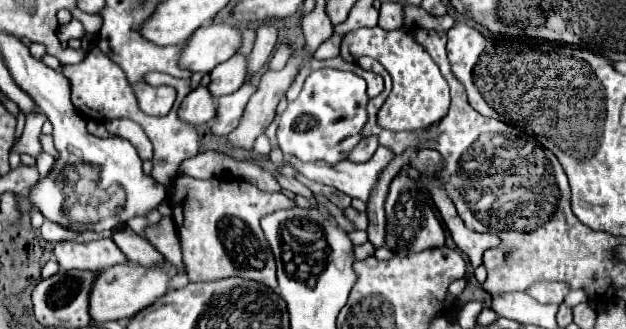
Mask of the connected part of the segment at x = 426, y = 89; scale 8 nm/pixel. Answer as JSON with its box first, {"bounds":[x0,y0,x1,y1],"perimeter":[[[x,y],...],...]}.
{"bounds":[341,26,449,132],"perimeter":[[[379,26],[357,28],[353,32],[347,32],[347,36],[343,38],[341,56],[349,62],[355,62],[359,56],[371,56],[379,60],[391,74],[393,90],[377,114],[379,126],[393,132],[401,132],[401,130],[425,128],[445,118],[449,110],[449,86],[441,76],[439,66],[435,66],[435,62],[427,54],[427,50],[415,44],[411,30],[407,28],[383,30]]]}

